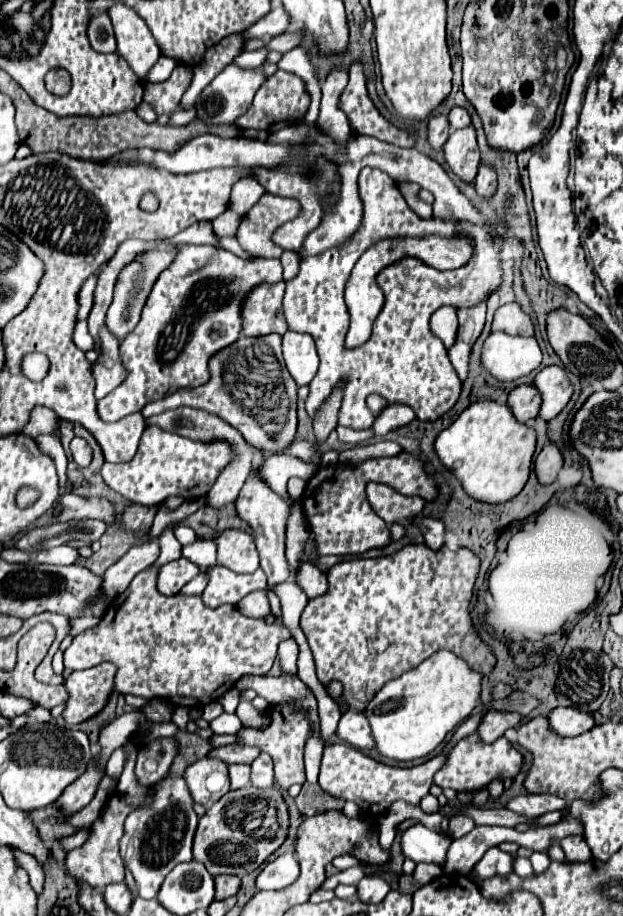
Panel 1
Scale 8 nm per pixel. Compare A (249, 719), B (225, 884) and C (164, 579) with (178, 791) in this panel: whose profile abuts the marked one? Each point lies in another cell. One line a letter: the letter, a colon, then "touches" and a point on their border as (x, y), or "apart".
A: apart
B: apart
C: apart

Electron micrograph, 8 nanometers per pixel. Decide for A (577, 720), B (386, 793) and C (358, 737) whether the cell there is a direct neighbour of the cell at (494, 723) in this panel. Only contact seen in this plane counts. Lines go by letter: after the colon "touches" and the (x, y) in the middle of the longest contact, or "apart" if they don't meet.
A: apart
B: touches (479, 723)
C: apart

